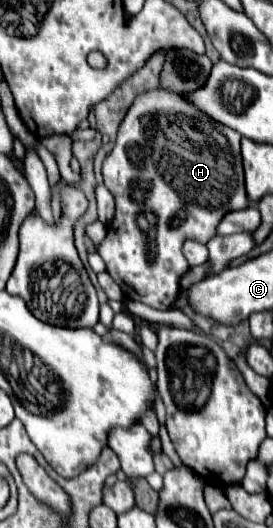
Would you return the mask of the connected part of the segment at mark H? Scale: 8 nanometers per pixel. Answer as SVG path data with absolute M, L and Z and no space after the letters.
M149 90L141 96L135 98L133 106L129 108L127 116L123 118L121 126L119 126L119 134L117 134L117 142L115 148L111 150L111 154L105 156L103 160L103 182L107 186L107 190L115 196L115 216L111 220L111 224L107 226L107 236L99 246L99 254L103 258L103 262L107 264L107 272L111 274L111 278L121 286L123 296L135 302L143 302L151 308L157 310L167 310L169 304L177 298L179 292L179 278L181 274L185 274L189 270L189 264L183 256L183 242L187 238L195 240L195 242L209 242L215 236L215 228L217 228L217 220L221 220L221 216L225 216L225 212L231 210L241 210L249 206L249 200L245 196L245 182L243 182L243 166L241 166L241 150L239 150L239 142L241 142L241 134L237 134L235 130L223 126L223 124L215 124L209 116L205 116L203 112L199 112L197 108L193 108L189 102L185 102L183 96L171 92L171 90Z

